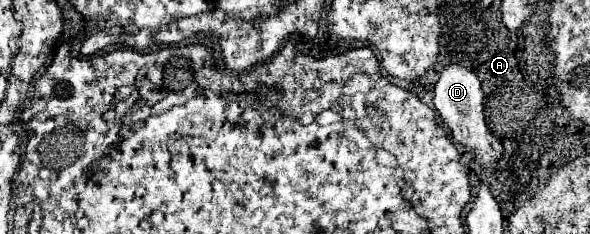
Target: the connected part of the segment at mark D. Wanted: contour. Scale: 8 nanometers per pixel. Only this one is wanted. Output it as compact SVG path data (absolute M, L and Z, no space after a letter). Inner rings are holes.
M451 57L451 61L439 73L433 103L435 103L435 109L439 111L443 123L451 129L453 141L463 145L463 147L469 147L467 151L475 153L475 161L479 165L495 169L495 165L497 165L497 161L499 161L499 157L503 153L503 147L501 147L501 141L495 139L493 133L485 125L483 91L481 91L481 81L477 79L477 75L469 67L461 65L459 61L455 61Z

